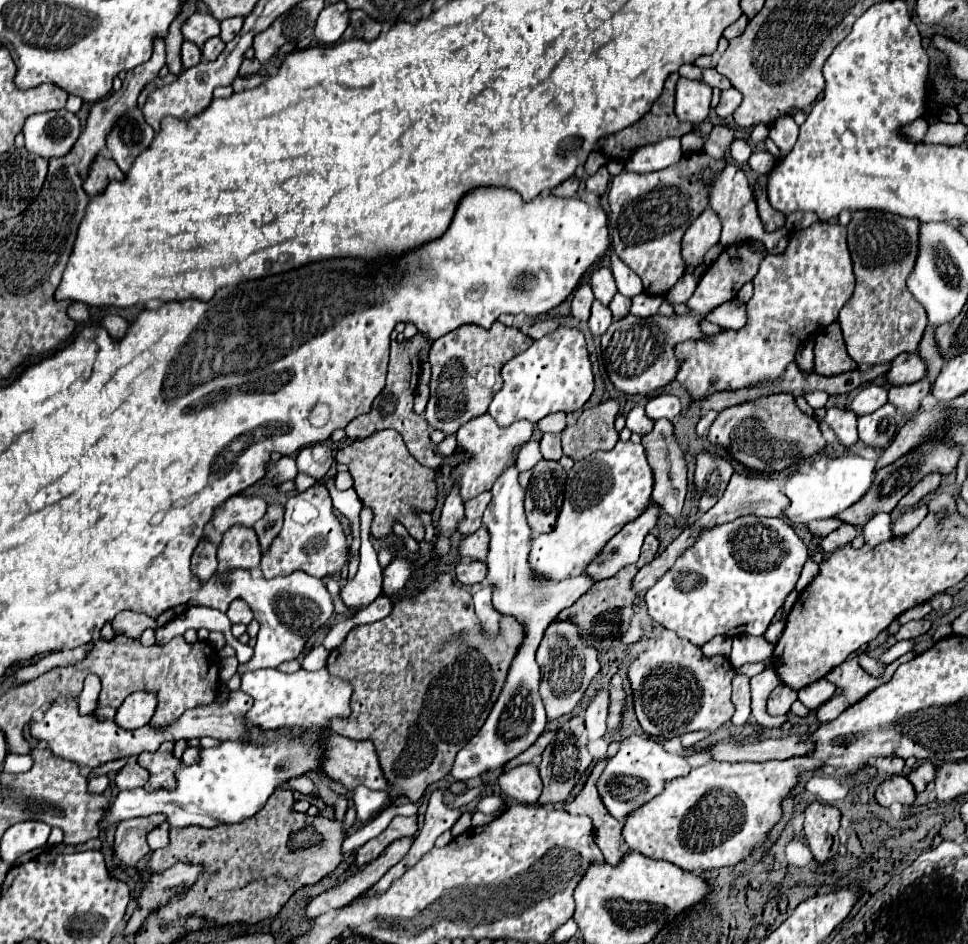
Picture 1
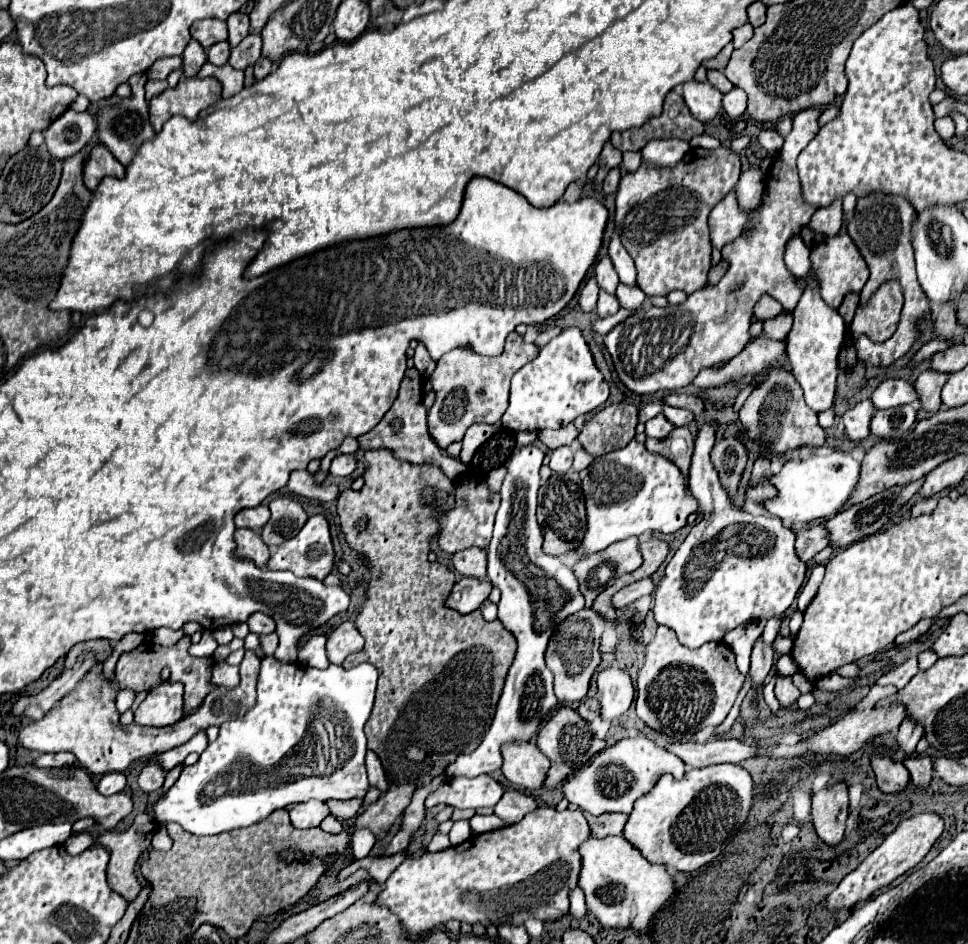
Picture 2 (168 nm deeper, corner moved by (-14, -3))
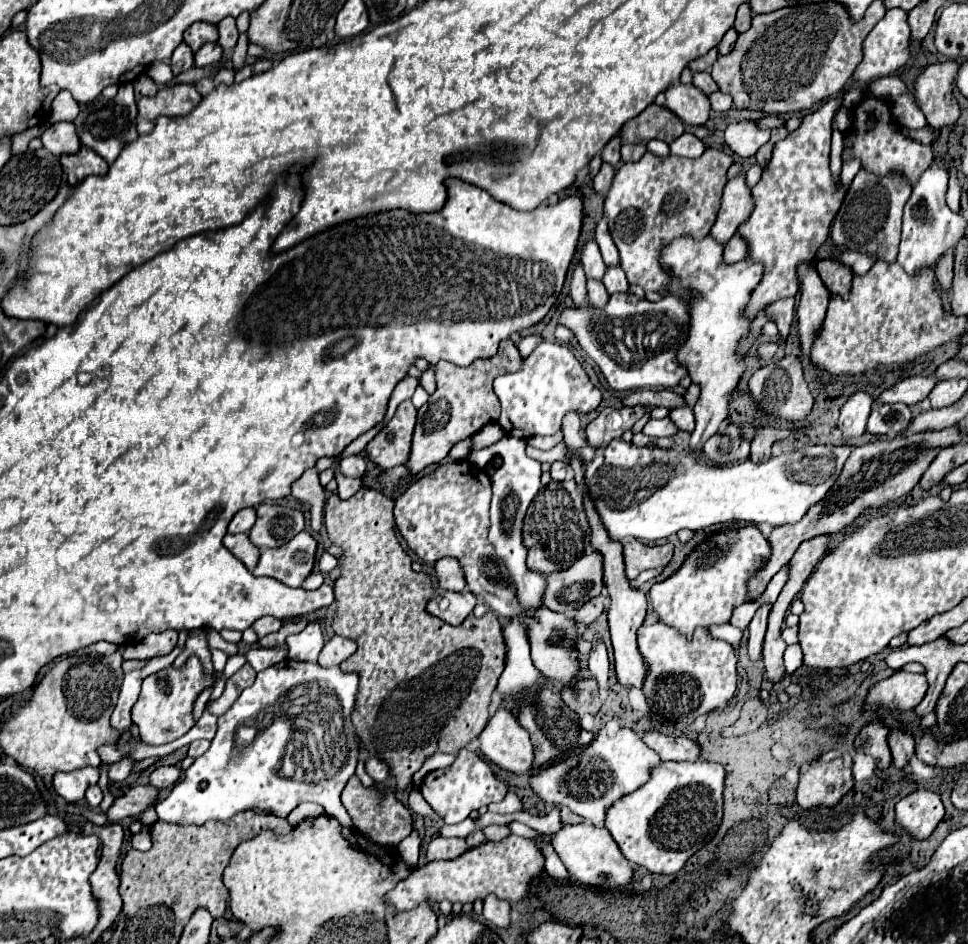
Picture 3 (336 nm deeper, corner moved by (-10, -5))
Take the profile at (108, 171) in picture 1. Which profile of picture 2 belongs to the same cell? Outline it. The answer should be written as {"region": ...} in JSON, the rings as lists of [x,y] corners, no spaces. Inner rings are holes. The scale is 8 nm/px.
{"region":[[[98,144],[96,148],[90,150],[88,160],[84,164],[84,186],[94,190],[96,184],[104,176],[122,178],[124,176],[124,166],[112,156],[112,152],[108,152],[102,144]]]}

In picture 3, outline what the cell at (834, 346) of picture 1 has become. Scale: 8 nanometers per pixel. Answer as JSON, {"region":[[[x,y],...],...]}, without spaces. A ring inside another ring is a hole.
{"region":[[[833,259],[819,260],[816,262],[816,270],[828,290],[832,294],[842,296],[844,300],[850,296],[852,288],[852,270]]]}

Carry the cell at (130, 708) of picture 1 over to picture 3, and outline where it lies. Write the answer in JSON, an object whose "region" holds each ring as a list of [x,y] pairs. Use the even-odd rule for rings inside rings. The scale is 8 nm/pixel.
{"region":[[[192,656],[180,670],[164,668],[158,674],[148,676],[142,682],[142,694],[132,708],[132,722],[138,724],[140,736],[150,746],[160,746],[184,736],[192,726],[192,706],[198,694],[214,682],[214,676],[206,676],[202,664],[196,656]]]}

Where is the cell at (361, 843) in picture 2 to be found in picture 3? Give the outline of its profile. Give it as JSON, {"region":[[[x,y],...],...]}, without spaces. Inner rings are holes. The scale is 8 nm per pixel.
{"region":[[[284,660],[258,672],[256,682],[240,694],[224,716],[218,718],[218,732],[206,754],[196,758],[182,780],[172,786],[168,798],[156,804],[158,820],[178,826],[202,826],[210,820],[226,822],[242,810],[272,810],[276,816],[288,816],[298,804],[316,802],[324,806],[326,814],[336,818],[342,828],[356,832],[352,818],[342,806],[340,794],[354,776],[360,756],[352,724],[358,688],[360,676],[356,672],[342,672],[338,666],[322,668],[320,664]]]}

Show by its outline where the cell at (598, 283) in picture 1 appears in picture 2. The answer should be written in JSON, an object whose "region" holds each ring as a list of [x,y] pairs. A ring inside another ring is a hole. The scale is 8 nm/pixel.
{"region":[[[602,256],[594,268],[594,278],[598,282],[598,286],[602,290],[606,290],[608,294],[614,294],[616,292],[616,286],[618,286],[618,276],[616,276],[616,270],[612,266],[612,260],[608,256]]]}

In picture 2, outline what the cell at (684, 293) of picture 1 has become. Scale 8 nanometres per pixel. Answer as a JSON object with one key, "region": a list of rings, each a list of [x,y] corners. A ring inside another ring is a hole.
{"region":[[[722,258],[716,266],[710,268],[710,272],[708,272],[708,284],[716,284],[726,274],[726,270],[728,270],[728,260]]]}

